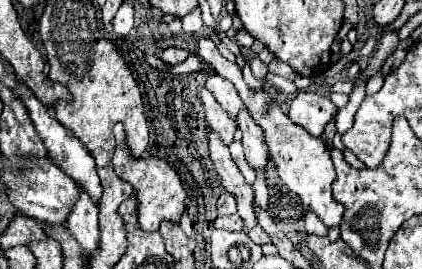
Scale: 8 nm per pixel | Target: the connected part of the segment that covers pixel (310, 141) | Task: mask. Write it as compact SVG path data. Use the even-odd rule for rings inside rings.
M199 38L197 40L197 54L223 78L227 78L229 82L233 82L233 86L239 92L239 98L243 100L243 104L247 106L249 114L255 118L255 122L261 126L263 130L263 140L267 144L267 152L271 162L277 168L277 174L281 178L281 182L293 192L297 194L303 204L309 206L309 210L313 210L321 222L325 226L339 226L341 216L343 216L343 206L339 206L339 202L333 200L331 194L331 184L335 180L335 168L329 156L329 150L323 146L323 138L315 138L311 136L305 128L297 126L295 122L291 122L291 118L287 114L283 114L281 106L275 102L275 98L265 92L265 90L253 90L245 84L241 68L235 62L229 62L221 56L217 44L211 38Z

